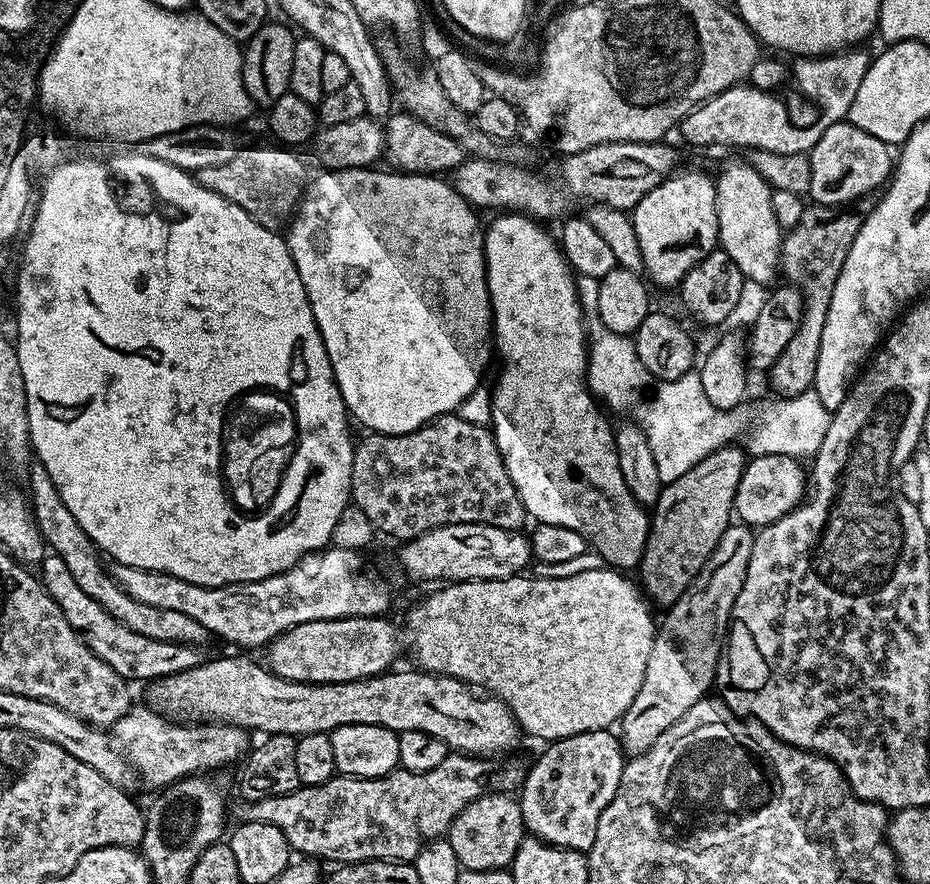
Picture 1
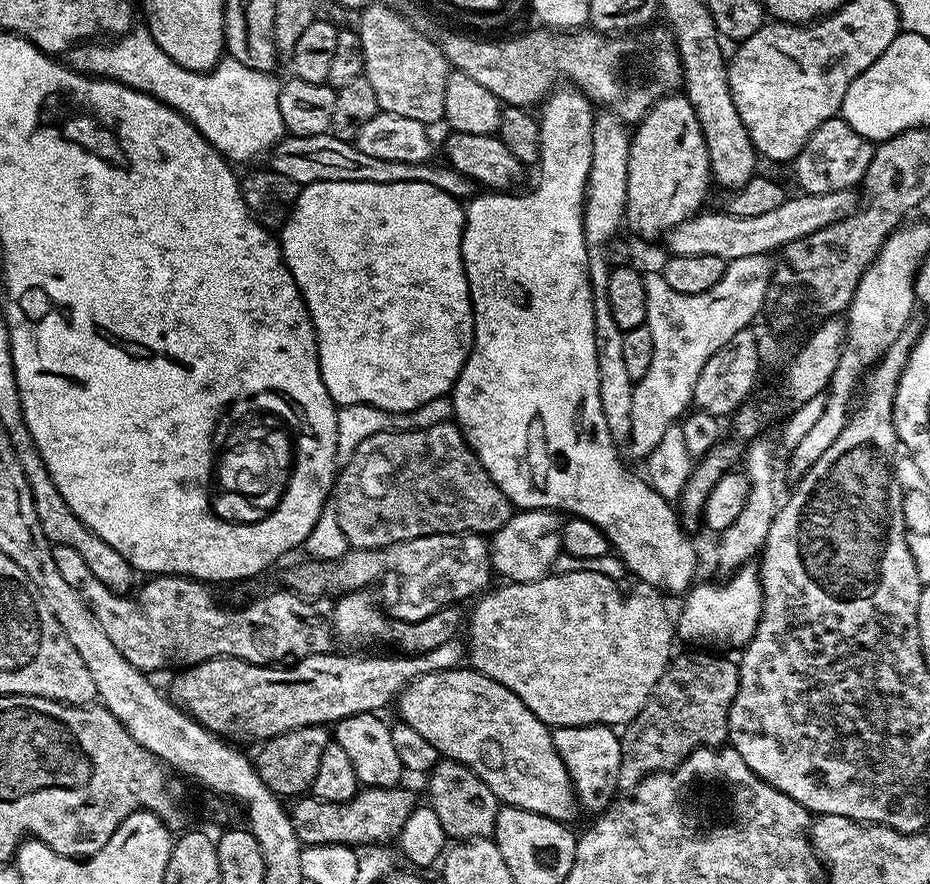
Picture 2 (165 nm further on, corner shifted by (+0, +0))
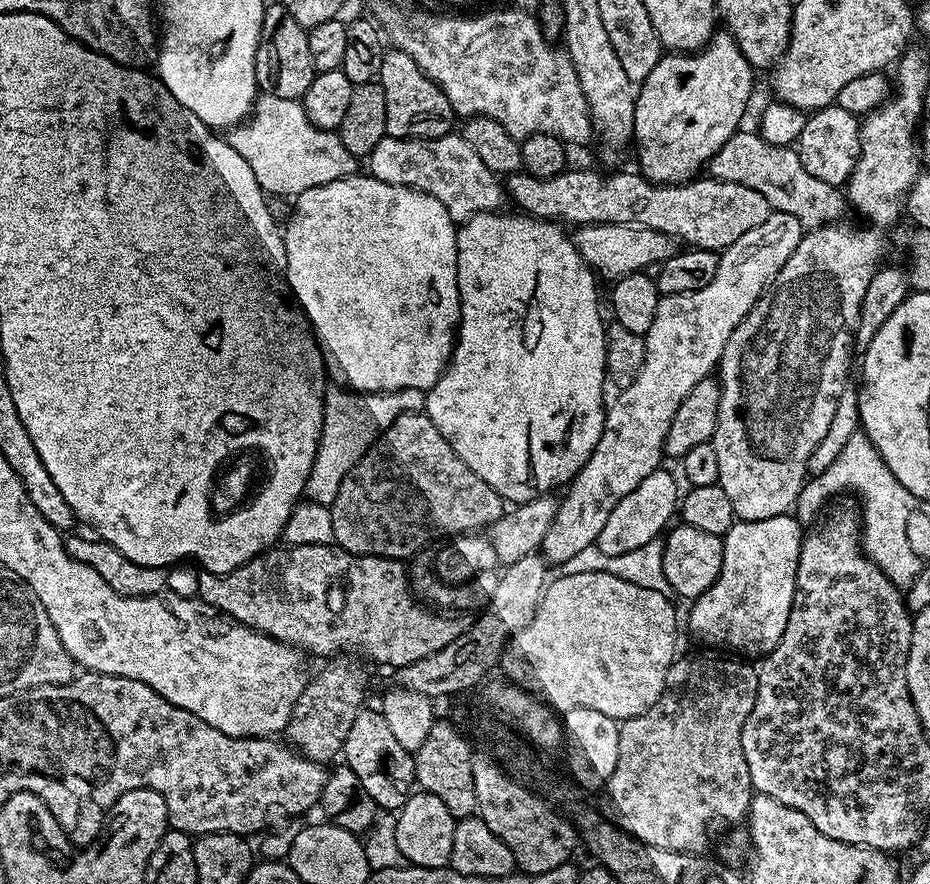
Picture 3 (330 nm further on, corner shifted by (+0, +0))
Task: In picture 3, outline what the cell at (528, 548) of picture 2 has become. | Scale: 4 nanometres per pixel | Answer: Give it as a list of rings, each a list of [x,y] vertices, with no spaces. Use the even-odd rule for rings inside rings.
[[[773,212],[762,226],[746,230],[738,242],[719,253],[718,270],[702,290],[661,296],[658,314],[654,314],[654,323],[644,337],[646,358],[642,370],[638,370],[638,378],[634,378],[628,388],[619,389],[617,396],[620,397],[607,405],[598,446],[594,446],[580,473],[567,485],[564,500],[562,496],[557,503],[556,517],[546,530],[542,545],[542,555],[549,565],[570,562],[574,554],[595,544],[614,506],[618,506],[642,478],[661,467],[666,433],[670,431],[670,421],[678,406],[682,406],[682,398],[686,398],[702,378],[713,375],[730,334],[738,322],[750,314],[778,270],[786,266],[805,231],[794,214]]]

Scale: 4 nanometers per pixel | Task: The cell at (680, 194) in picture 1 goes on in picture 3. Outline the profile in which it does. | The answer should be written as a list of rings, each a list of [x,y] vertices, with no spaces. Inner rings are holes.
[[[727,30],[713,31],[712,37],[708,39],[708,43],[699,52],[661,55],[658,66],[654,66],[654,70],[650,70],[650,74],[645,80],[639,81],[636,93],[636,109],[634,110],[632,134],[634,137],[634,148],[636,144],[636,152],[640,155],[638,168],[644,177],[651,180],[654,184],[682,184],[693,179],[699,173],[696,171],[699,168],[703,169],[712,156],[718,154],[718,150],[722,150],[722,146],[726,146],[728,139],[741,127],[740,119],[743,118],[744,111],[748,108],[748,99],[752,96],[752,75],[754,75],[752,64],[746,62],[742,50],[738,50],[738,42],[734,42],[734,38]]]

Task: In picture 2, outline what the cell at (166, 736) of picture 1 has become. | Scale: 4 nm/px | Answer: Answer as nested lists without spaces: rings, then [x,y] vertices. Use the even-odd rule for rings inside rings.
[[[457,638],[437,646],[435,650],[426,650],[415,654],[391,654],[392,656],[339,656],[333,650],[299,657],[289,668],[285,666],[269,666],[267,664],[251,664],[242,658],[219,656],[210,658],[201,664],[185,667],[172,680],[170,699],[213,735],[227,738],[232,742],[238,740],[256,740],[263,742],[273,736],[281,736],[290,730],[298,730],[306,726],[335,725],[337,720],[345,720],[354,714],[383,713],[388,703],[395,701],[404,687],[422,674],[434,674],[442,670],[461,667],[466,660],[466,644]]]

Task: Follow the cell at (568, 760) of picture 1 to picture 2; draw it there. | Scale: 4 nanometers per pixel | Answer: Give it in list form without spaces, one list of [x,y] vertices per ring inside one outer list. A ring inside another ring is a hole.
[[[583,724],[582,726],[566,726],[552,728],[552,741],[566,766],[572,779],[572,789],[576,791],[576,803],[591,814],[605,812],[609,804],[613,803],[618,789],[618,770],[620,769],[620,736],[607,724]]]

